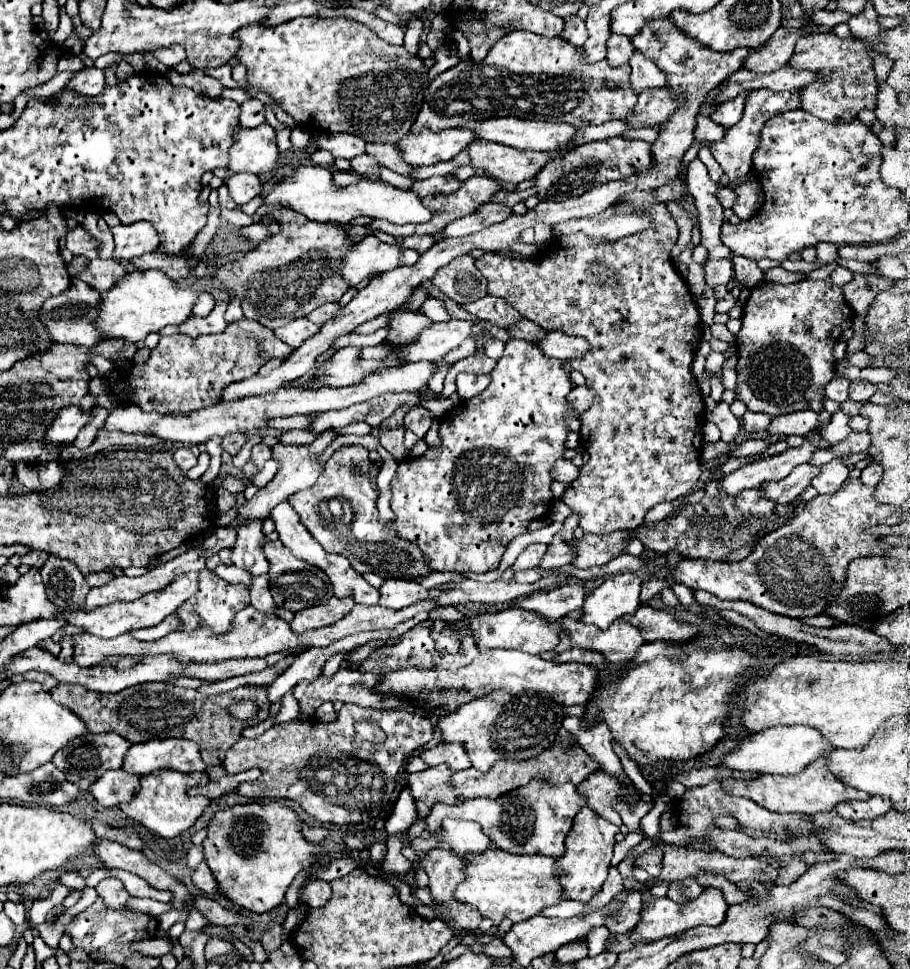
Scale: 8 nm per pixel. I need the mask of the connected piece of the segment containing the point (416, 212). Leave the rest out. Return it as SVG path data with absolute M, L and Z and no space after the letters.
M300 165L296 175L288 181L278 183L266 197L262 197L268 205L286 205L312 221L320 223L350 223L356 217L372 217L372 219L386 219L390 223L424 223L434 217L434 209L424 207L420 197L412 191L402 191L392 187L382 179L360 179L348 187L332 185L332 173L326 167L314 165Z

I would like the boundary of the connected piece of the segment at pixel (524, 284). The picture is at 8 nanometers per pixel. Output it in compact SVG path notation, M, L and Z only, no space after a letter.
M660 205L660 209L656 209L656 225L652 225L652 229L648 229L648 233L636 233L636 237L624 237L624 241L616 241L616 245L592 245L592 241L588 241L588 237L584 237L584 233L576 233L576 237L572 237L572 241L564 241L564 245L556 245L556 241L548 241L546 249L536 253L538 259L530 261L530 263L518 261L518 259L508 259L508 257L502 257L500 253L486 253L484 257L476 259L476 267L480 269L480 273L488 281L488 295L506 299L524 319L534 321L544 331L562 331L566 335L584 337L592 345L588 355L584 355L580 361L570 361L572 369L580 371L586 377L586 387L594 389L594 393L596 393L596 405L592 405L592 409L588 409L580 415L580 421L582 421L580 441L588 449L590 459L580 469L580 477L574 483L570 483L566 493L562 495L564 503L570 505L570 509L580 515L580 527L584 529L584 533L610 535L610 533L622 531L622 529L636 529L636 525L640 525L644 521L644 515L654 505L658 505L662 501L672 501L680 495L694 491L700 481L700 475L702 475L700 451L702 451L702 443L704 443L702 425L706 421L706 407L702 401L700 385L696 383L696 377L692 375L690 367L697 351L696 348L700 343L697 341L700 337L702 320L700 312L696 309L696 303L692 301L692 295L688 293L684 279L678 275L676 265L670 259L670 251L676 244L678 237L678 225L676 225L674 217L666 209L666 205Z

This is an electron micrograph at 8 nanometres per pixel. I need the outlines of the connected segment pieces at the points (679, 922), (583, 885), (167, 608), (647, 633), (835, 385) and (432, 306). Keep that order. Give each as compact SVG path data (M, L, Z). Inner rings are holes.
M640 889L642 897L648 899L648 909L644 911L644 917L640 919L640 925L636 927L634 933L628 933L628 935L610 935L610 939L616 939L618 943L610 947L610 951L614 953L622 953L622 951L628 951L634 947L634 943L638 941L656 941L656 939L662 939L662 937L670 937L670 935L676 935L676 933L684 933L686 929L692 929L692 927L700 927L700 925L720 925L724 919L726 919L726 911L728 911L728 903L722 895L720 889L704 889L702 895L694 901L688 901L688 903L676 903L668 897L664 899L658 899L654 895L650 895L648 889ZM658 929L674 929L674 931L658 931Z
M584 805L576 819L574 825L566 837L566 853L560 857L560 869L566 871L564 877L564 891L568 893L568 899L578 899L578 901L590 901L600 889L606 879L610 859L612 859L612 847L614 847L614 835L620 829L600 817L596 811L592 811L588 805Z
M184 573L180 577L176 577L172 583L168 583L164 589L156 591L156 593L148 593L136 601L114 601L114 605L106 605L100 609L94 609L92 613L84 613L84 611L74 611L74 613L60 613L68 623L82 627L84 631L96 635L96 637L104 637L104 639L112 639L136 629L146 629L146 627L154 627L156 623L160 623L166 615L174 613L184 601L188 601L190 597L196 595L198 591L198 575L200 573Z
M640 605L634 615L624 617L630 625L638 627L646 641L690 641L698 635L700 627L694 623L678 621L672 613Z
M832 379L828 385L826 385L826 397L842 403L848 399L848 387L850 387L850 381L848 379Z
M429 297L419 311L427 315L433 322L446 322L452 319L443 303L434 297Z

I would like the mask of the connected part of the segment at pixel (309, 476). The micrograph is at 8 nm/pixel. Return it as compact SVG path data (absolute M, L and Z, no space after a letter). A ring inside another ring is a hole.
M328 429L324 433L320 433L310 445L302 445L302 447L290 447L290 445L274 445L272 447L272 459L280 463L280 469L278 473L274 475L274 479L260 491L260 497L256 497L256 501L246 501L240 509L238 509L238 515L240 517L260 517L260 519L266 519L272 511L274 505L278 505L280 501L288 499L292 493L300 491L300 489L306 489L306 487L312 487L314 481L320 477L322 473L322 463L318 461L318 457L324 453L324 449L336 439L340 437L340 433L336 433L334 429Z

